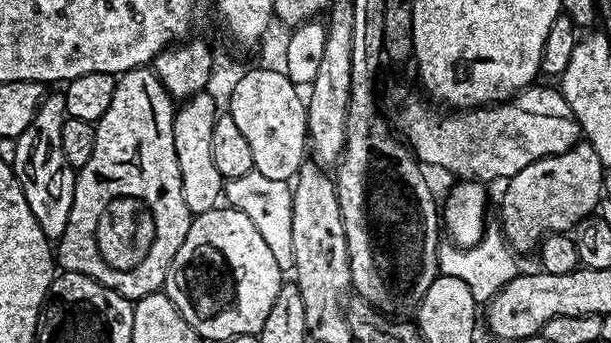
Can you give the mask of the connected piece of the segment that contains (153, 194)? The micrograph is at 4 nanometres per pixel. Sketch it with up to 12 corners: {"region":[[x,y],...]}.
{"region":[[154,69],[116,77],[63,270],[164,289],[193,217]]}

